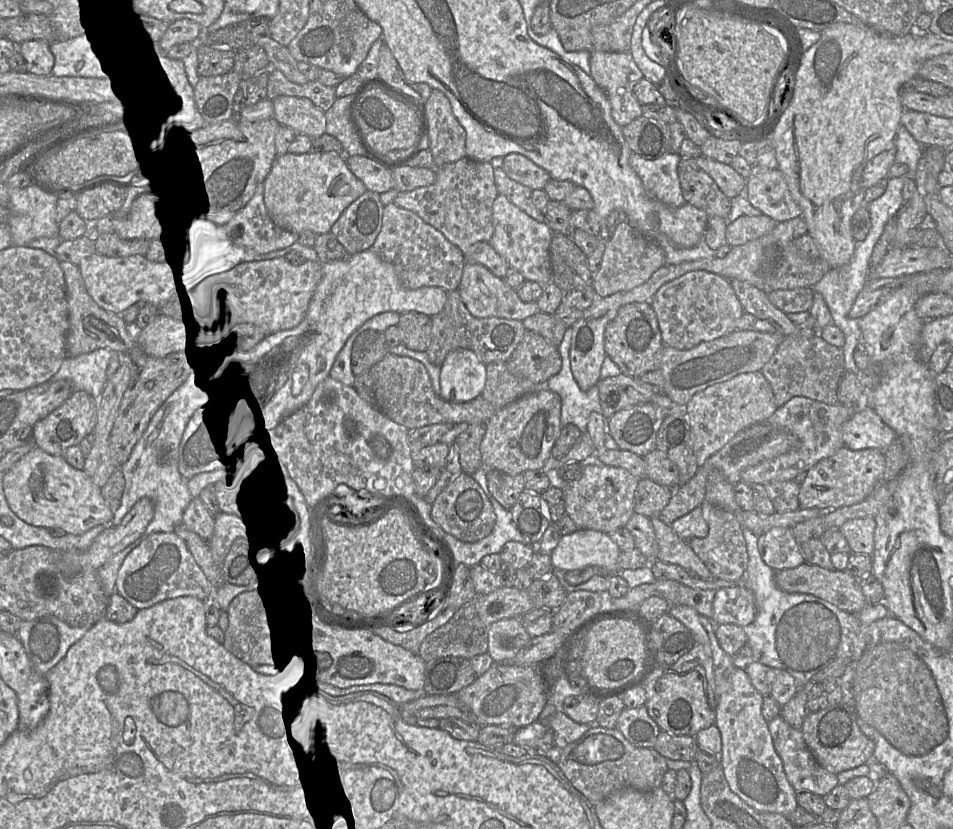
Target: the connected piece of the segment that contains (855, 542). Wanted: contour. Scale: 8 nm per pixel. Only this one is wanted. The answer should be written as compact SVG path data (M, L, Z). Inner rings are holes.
M860 518L845 522L839 531L849 543L851 552L871 556L874 551L874 518Z

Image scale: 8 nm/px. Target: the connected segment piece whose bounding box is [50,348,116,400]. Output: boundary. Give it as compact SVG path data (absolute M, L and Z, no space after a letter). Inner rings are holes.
M101 348L76 357L65 357L58 372L50 380L67 381L72 391L85 391L98 400L109 380L106 370L114 353Z

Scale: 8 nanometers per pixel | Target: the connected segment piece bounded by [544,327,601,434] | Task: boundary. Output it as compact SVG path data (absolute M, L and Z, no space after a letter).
M571 327L567 328L558 346L562 359L560 371L548 379L545 386L557 393L561 399L561 425L576 425L582 434L586 433L589 415L601 413L598 387L595 385L588 391L582 391L574 379L570 364Z

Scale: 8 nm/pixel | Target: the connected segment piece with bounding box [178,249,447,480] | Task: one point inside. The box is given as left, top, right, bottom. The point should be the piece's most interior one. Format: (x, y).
(277, 377)

